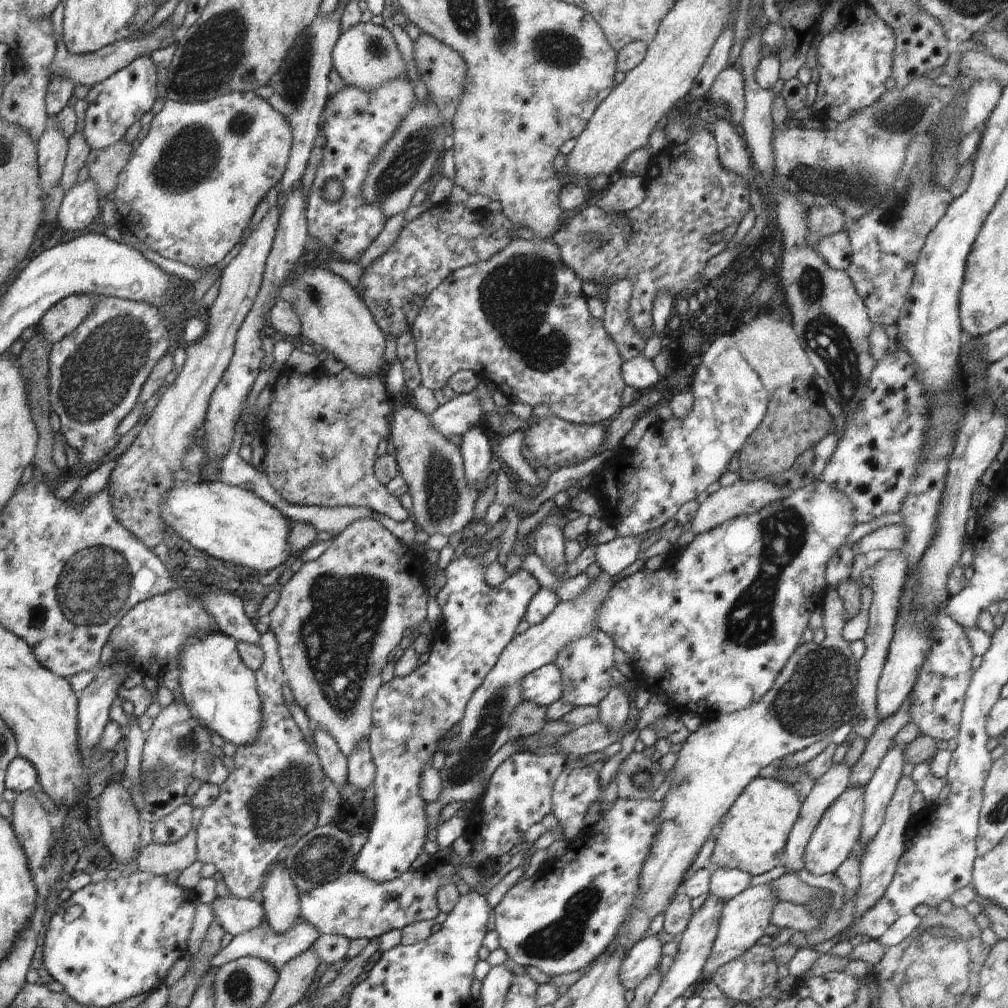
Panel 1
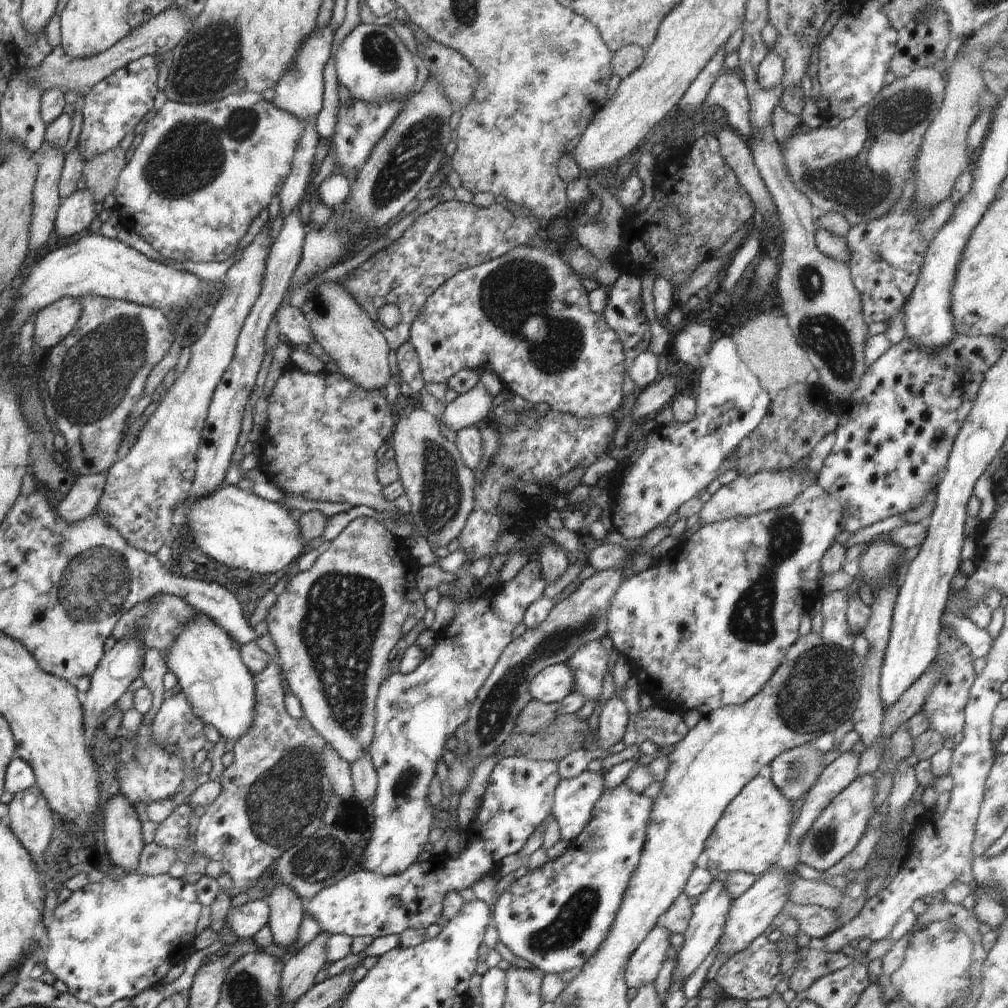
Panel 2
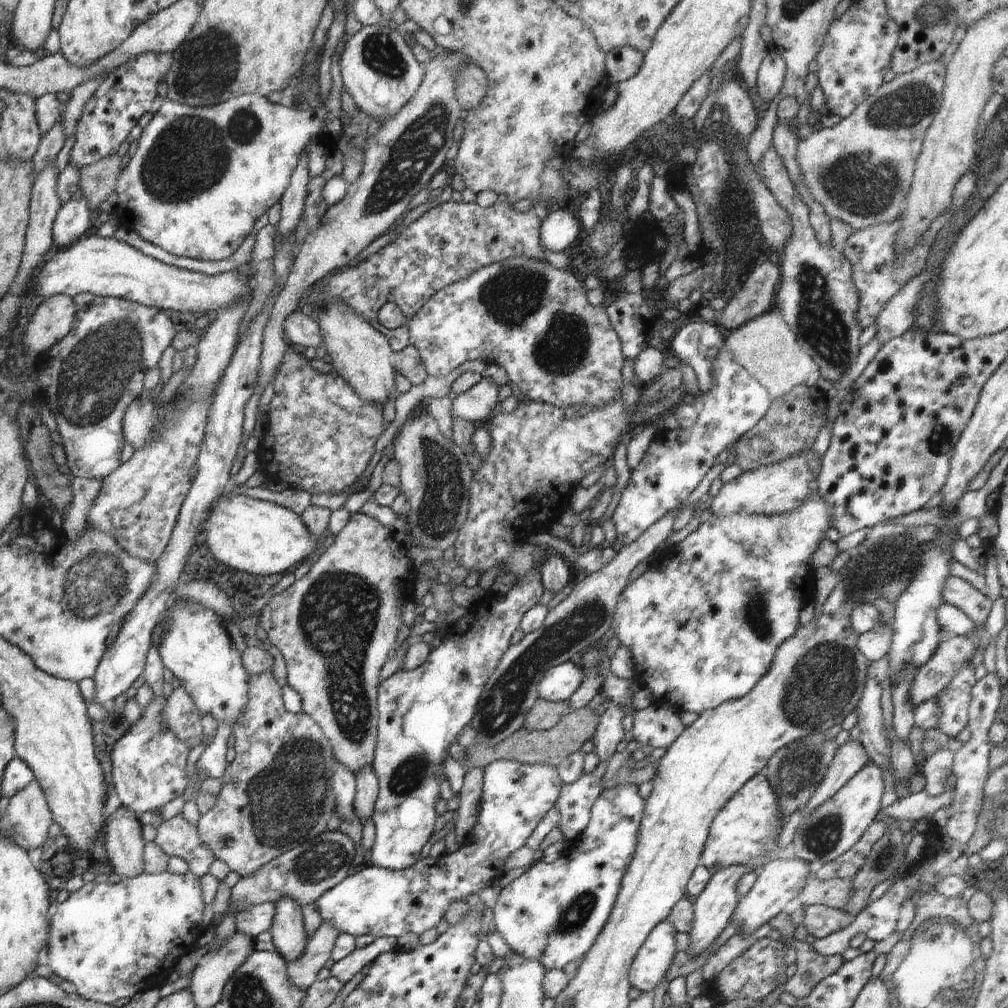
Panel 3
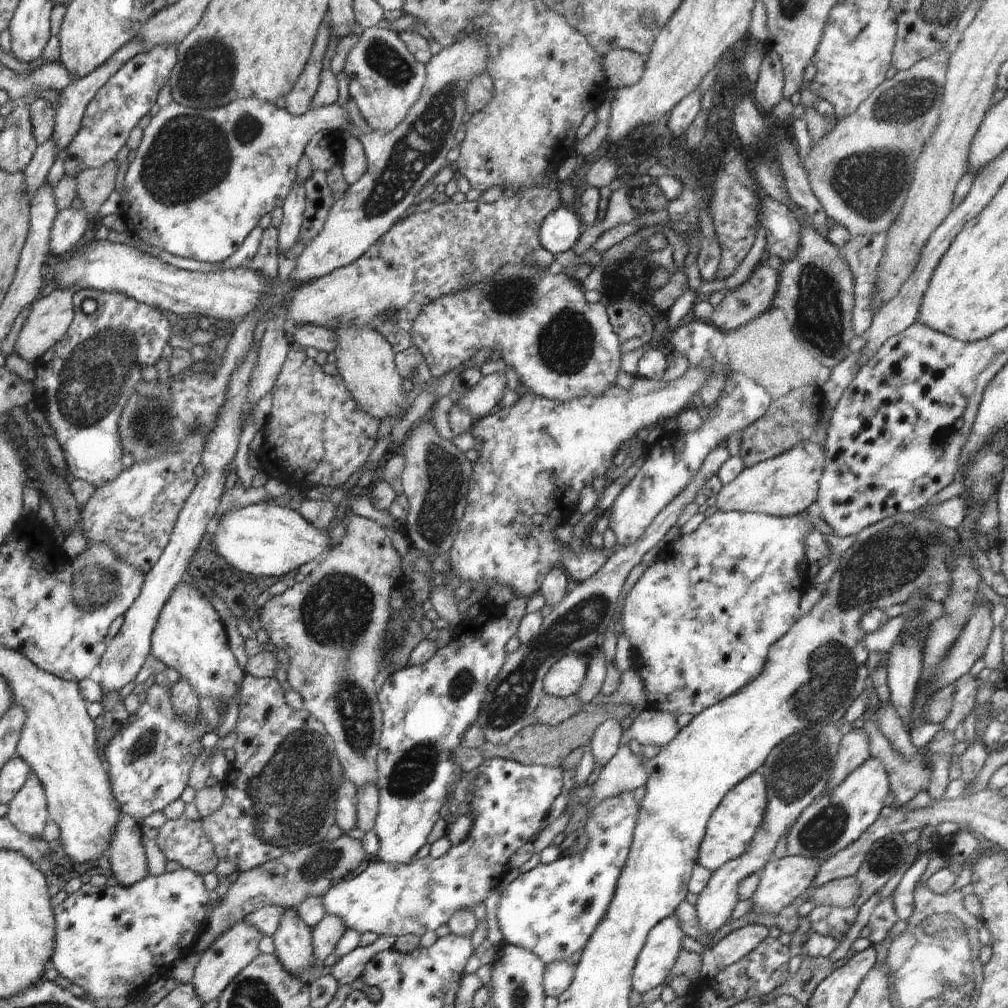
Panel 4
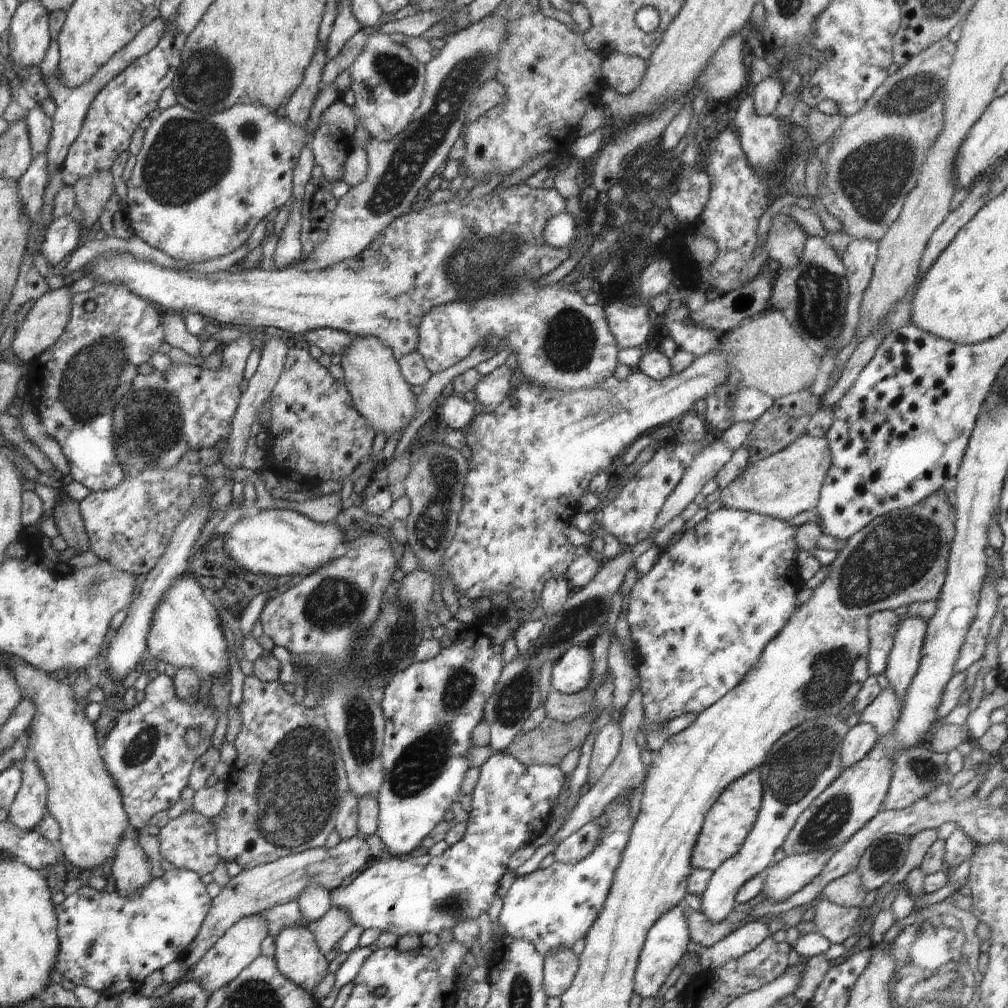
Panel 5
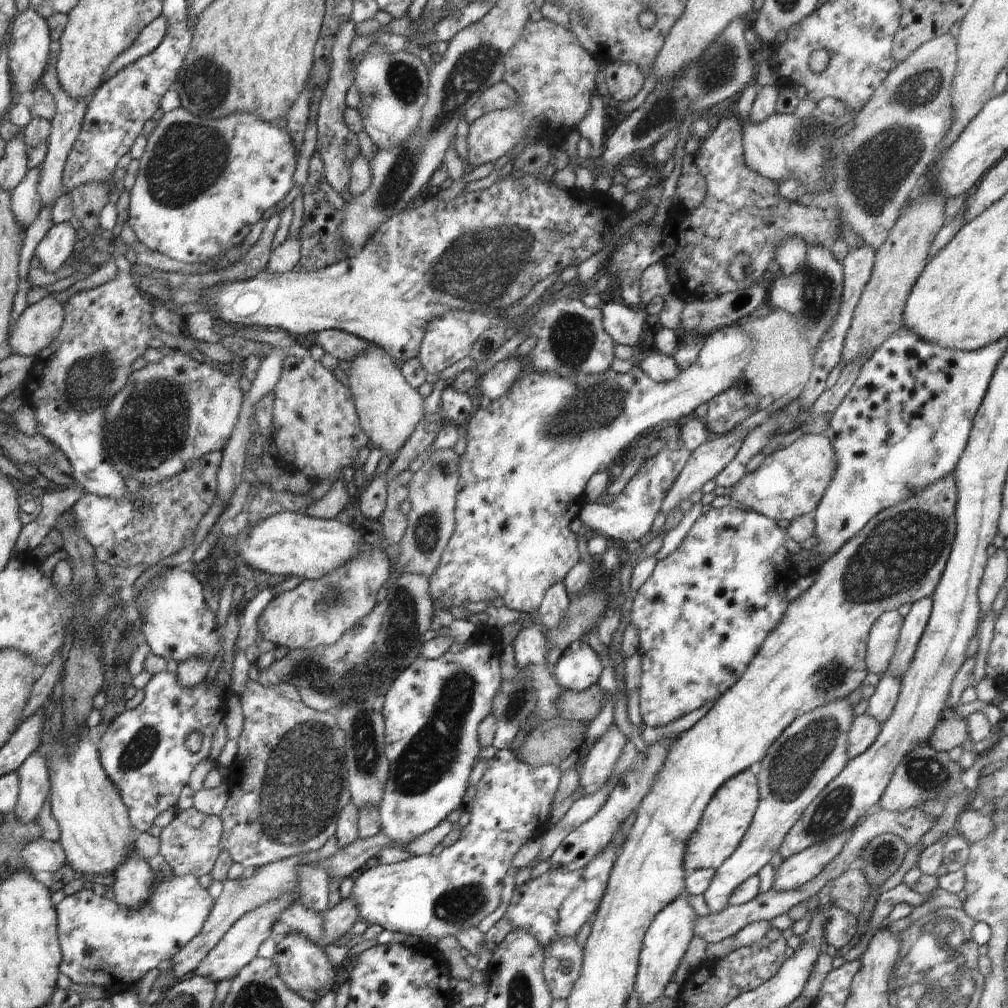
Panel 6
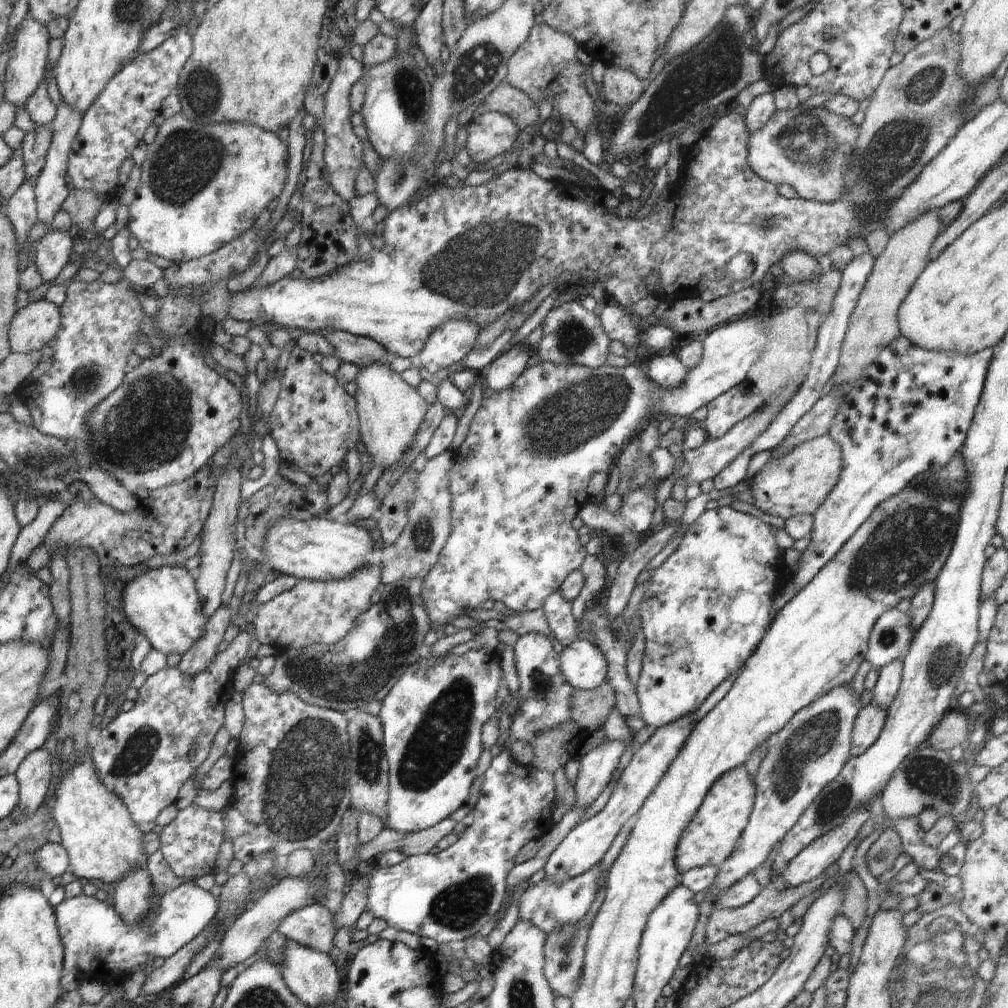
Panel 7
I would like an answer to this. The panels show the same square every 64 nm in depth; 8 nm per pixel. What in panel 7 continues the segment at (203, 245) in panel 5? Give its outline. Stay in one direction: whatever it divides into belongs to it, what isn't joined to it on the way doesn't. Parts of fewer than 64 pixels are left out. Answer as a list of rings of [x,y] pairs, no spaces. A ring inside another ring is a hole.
[[[181,111],[174,116],[166,119],[166,121],[158,127],[154,142],[148,145],[146,152],[146,160],[142,164],[142,176],[140,176],[140,184],[136,188],[136,198],[130,204],[130,218],[127,228],[131,234],[138,239],[140,247],[146,253],[158,254],[173,263],[189,262],[216,252],[222,246],[229,244],[232,240],[239,238],[245,234],[250,228],[253,228],[257,218],[267,209],[269,204],[278,199],[284,187],[286,186],[286,178],[288,174],[288,146],[280,140],[277,132],[266,131],[251,123],[232,121],[231,123],[202,123],[200,120],[188,119]]]

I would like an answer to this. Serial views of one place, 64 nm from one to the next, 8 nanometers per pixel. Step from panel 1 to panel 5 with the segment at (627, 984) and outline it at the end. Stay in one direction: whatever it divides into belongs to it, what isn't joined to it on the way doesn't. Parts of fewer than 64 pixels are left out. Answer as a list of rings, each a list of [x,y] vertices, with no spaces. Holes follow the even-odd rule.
[[[682,905],[666,912],[649,929],[634,978],[635,993],[638,996],[644,999],[658,993],[658,990],[664,984],[671,971],[680,963],[682,956],[687,952],[687,945],[690,940]]]

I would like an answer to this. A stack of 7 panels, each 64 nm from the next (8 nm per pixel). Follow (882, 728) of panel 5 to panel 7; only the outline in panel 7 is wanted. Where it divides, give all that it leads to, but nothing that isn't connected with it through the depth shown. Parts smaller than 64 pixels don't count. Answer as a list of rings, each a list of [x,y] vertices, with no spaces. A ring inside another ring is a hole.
[[[897,659],[880,670],[880,677],[874,692],[872,692],[871,704],[874,707],[883,709],[886,712],[889,710],[901,686],[901,673],[903,670],[901,662],[902,659]]]

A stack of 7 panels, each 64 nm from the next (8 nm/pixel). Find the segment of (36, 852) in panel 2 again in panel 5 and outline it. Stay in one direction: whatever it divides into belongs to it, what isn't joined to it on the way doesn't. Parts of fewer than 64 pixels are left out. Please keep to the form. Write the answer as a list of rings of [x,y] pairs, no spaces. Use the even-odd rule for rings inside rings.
[[[31,758],[22,761],[22,783],[8,808],[8,819],[21,830],[37,831],[47,812],[47,785]]]

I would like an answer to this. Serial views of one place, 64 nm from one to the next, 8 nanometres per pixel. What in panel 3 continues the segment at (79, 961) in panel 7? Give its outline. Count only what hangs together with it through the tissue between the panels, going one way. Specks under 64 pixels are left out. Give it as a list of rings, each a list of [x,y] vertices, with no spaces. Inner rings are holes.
[[[168,871],[152,875],[141,873],[118,884],[109,881],[84,884],[65,902],[58,903],[56,914],[50,920],[48,966],[62,981],[74,984],[81,998],[102,1005],[112,1005],[122,998],[130,1000],[141,991],[164,985],[181,958],[198,948],[197,940],[204,930],[201,924],[204,909],[200,878],[189,872],[185,875]]]

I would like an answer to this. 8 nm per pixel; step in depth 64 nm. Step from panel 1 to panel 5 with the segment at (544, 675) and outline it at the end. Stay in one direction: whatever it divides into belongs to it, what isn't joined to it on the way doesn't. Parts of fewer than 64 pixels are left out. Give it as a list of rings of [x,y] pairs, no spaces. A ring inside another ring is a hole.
[[[574,646],[552,668],[552,688],[561,694],[584,691],[591,681],[592,658],[590,647]]]

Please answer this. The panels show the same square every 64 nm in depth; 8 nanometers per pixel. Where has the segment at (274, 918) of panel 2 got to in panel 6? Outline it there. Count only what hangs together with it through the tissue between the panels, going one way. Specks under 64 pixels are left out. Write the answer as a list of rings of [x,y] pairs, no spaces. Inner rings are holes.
[[[289,933],[277,938],[276,953],[272,960],[284,983],[302,998],[314,1004],[328,991],[334,990],[339,978],[339,971],[334,970],[324,948],[311,942],[303,933]]]

